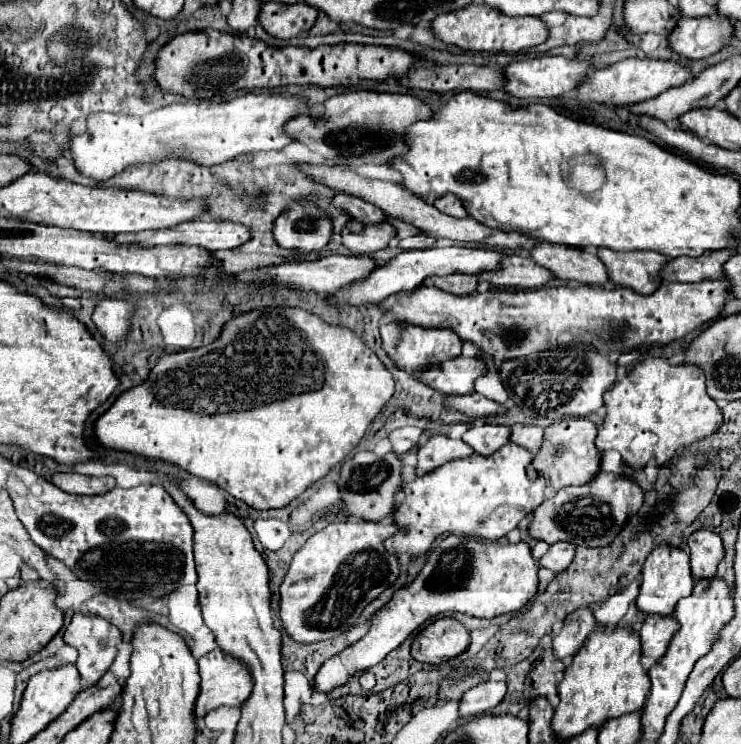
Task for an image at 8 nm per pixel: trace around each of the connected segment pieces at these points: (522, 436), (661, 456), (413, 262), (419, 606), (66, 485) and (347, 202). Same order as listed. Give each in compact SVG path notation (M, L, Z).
M513 425L509 439L511 439L511 443L529 449L535 455L539 451L539 447L541 447L543 429L535 427L535 425Z
M653 357L637 363L621 383L613 385L605 393L605 407L607 407L607 415L603 419L595 445L599 451L617 449L621 453L623 463L629 469L643 469L651 459L655 459L657 465L663 467L667 461L675 457L679 447L691 445L693 441L711 435L715 429L721 427L723 421L721 409L705 391L705 375L701 373L699 367L695 365L673 367L669 365L667 359L653 359Z
M443 247L443 249L421 249L421 251L403 251L395 259L391 259L385 265L379 265L365 281L353 283L347 291L335 293L335 303L349 301L351 305L363 305L363 303L379 303L385 297L399 293L399 291L411 291L417 289L425 277L429 275L449 275L449 273L483 273L483 271L495 271L499 269L505 253L493 251L493 249L471 249L471 247Z
M465 535L445 537L429 553L427 565L417 575L417 579L393 591L391 601L371 613L367 635L321 665L313 679L313 691L331 693L335 687L345 685L347 679L355 673L363 673L365 669L381 663L413 631L441 613L459 611L471 617L493 619L503 613L519 611L537 593L537 571L539 565L531 557L531 549L527 543L501 545Z
M57 473L53 477L53 485L63 489L65 493L103 495L115 487L115 479L113 477L87 477L79 473Z
M337 193L333 203L337 207L341 207L343 211L347 211L353 219L365 223L365 225L373 225L373 223L379 223L385 219L385 215L381 213L381 209L369 205L367 201L359 199L359 197L353 197L353 195L347 195L347 193Z

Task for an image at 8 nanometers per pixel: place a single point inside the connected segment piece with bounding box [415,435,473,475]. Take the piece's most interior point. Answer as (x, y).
(439, 450)

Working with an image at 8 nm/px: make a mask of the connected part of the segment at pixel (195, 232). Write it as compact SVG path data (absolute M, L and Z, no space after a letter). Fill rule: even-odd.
M187 221L173 229L161 229L161 231L141 231L141 233L119 233L113 237L119 243L137 243L141 247L153 247L153 245L199 245L209 251L219 249L235 249L241 247L251 239L249 227L233 221Z

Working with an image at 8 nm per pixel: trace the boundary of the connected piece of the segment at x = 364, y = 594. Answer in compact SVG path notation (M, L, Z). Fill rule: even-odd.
M347 519L341 523L331 523L325 529L313 533L305 545L295 553L293 563L279 587L279 619L285 633L297 643L315 643L339 637L349 627L355 625L361 611L379 597L387 587L391 587L399 575L399 561L395 555L387 553L383 541L397 531L393 523L381 525L373 521Z

